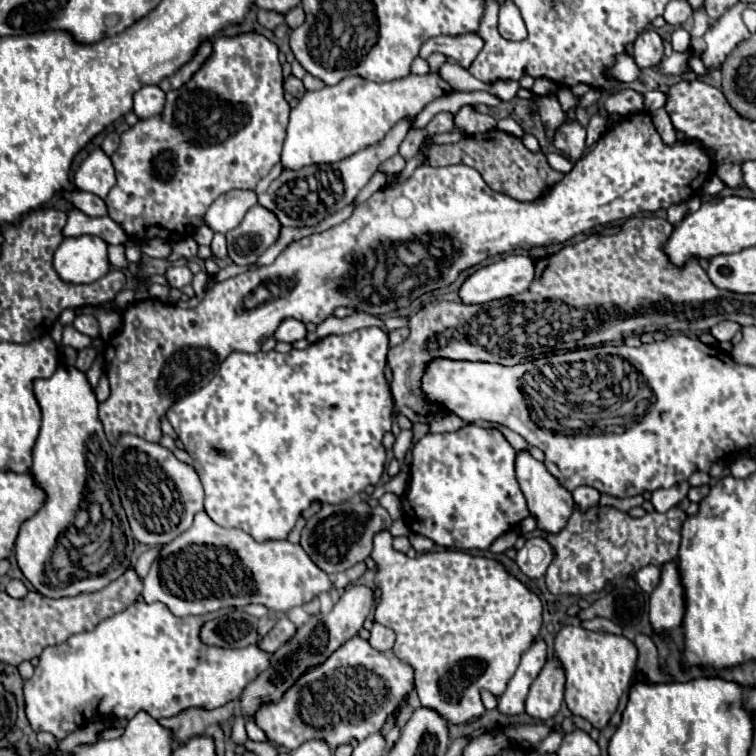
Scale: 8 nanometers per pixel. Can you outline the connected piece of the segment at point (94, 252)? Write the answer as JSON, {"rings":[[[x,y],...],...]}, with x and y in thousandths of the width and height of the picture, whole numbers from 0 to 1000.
{"rings":[[[130,312],[85,315],[71,333],[71,354],[85,373],[119,376],[146,357],[143,323]]]}

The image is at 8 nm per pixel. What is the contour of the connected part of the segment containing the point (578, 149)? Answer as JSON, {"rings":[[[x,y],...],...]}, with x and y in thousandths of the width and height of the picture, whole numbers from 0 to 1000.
{"rings":[[[746,161],[735,175],[733,193],[757,214],[765,214],[775,201],[775,172],[765,161]]]}

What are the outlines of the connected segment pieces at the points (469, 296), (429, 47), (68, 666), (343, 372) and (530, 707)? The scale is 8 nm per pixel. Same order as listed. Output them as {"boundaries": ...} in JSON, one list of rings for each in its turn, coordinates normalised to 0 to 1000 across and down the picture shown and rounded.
{"boundaries":[[[[669,339],[630,357],[608,381],[614,402],[640,402],[659,394],[690,389],[706,370],[706,344],[698,339]]],[[[614,45],[603,50],[587,48],[587,50],[569,50],[566,56],[561,56],[561,61],[556,63],[556,74],[566,77],[569,71],[582,69],[603,79],[614,93],[619,93],[638,63],[640,63],[640,53],[632,45]]],[[[180,794],[159,812],[132,823],[122,836],[98,839],[82,852],[58,857],[50,881],[45,884],[45,894],[32,905],[34,947],[40,960],[48,968],[61,966],[77,979],[85,979],[111,958],[114,942],[148,942],[153,950],[175,952],[185,939],[190,939],[204,952],[212,952],[228,950],[249,937],[283,939],[312,926],[317,913],[323,913],[323,907],[333,902],[344,886],[354,884],[357,865],[341,860],[341,854],[302,860],[270,852],[265,844],[267,828],[286,815],[288,810],[235,817],[212,796],[193,799],[190,794]]],[[[476,434],[466,442],[455,444],[431,444],[415,455],[410,455],[402,463],[384,463],[378,468],[370,468],[365,463],[357,466],[307,466],[294,481],[288,495],[272,508],[270,513],[238,526],[230,532],[220,553],[225,556],[230,571],[243,587],[243,595],[254,606],[254,616],[270,643],[272,651],[272,680],[296,698],[317,698],[328,704],[339,717],[354,717],[354,714],[378,714],[384,701],[389,698],[394,683],[410,672],[415,664],[423,667],[450,667],[463,661],[466,656],[481,651],[484,643],[500,640],[508,627],[508,611],[511,611],[511,595],[505,590],[505,577],[519,566],[519,545],[521,532],[516,521],[516,508],[508,497],[511,474],[513,474],[513,442],[505,434]]],[[[735,870],[725,873],[712,897],[704,902],[696,923],[696,944],[709,952],[728,952],[741,942],[746,926],[746,886]]]]}

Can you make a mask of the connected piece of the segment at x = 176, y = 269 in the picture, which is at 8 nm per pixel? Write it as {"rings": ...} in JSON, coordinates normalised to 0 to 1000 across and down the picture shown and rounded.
{"rings":[[[233,349],[233,352],[222,354],[220,368],[222,368],[222,376],[228,381],[241,381],[246,376],[254,376],[257,365],[254,365],[254,360],[251,360],[251,354],[246,349]]]}

